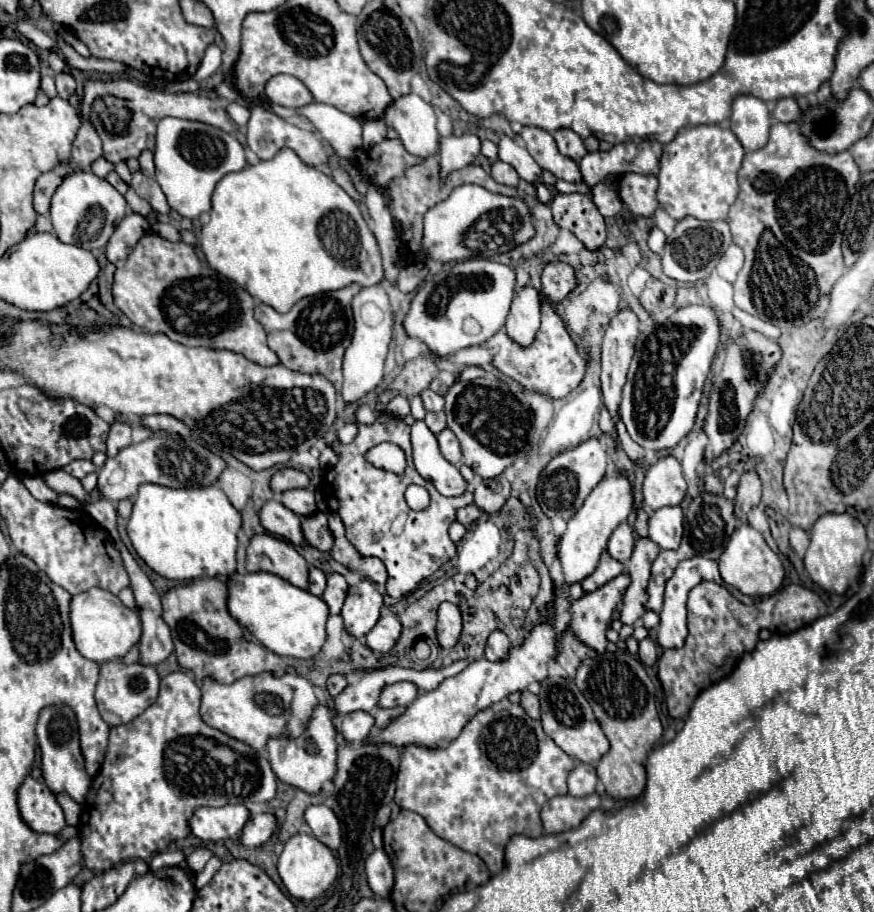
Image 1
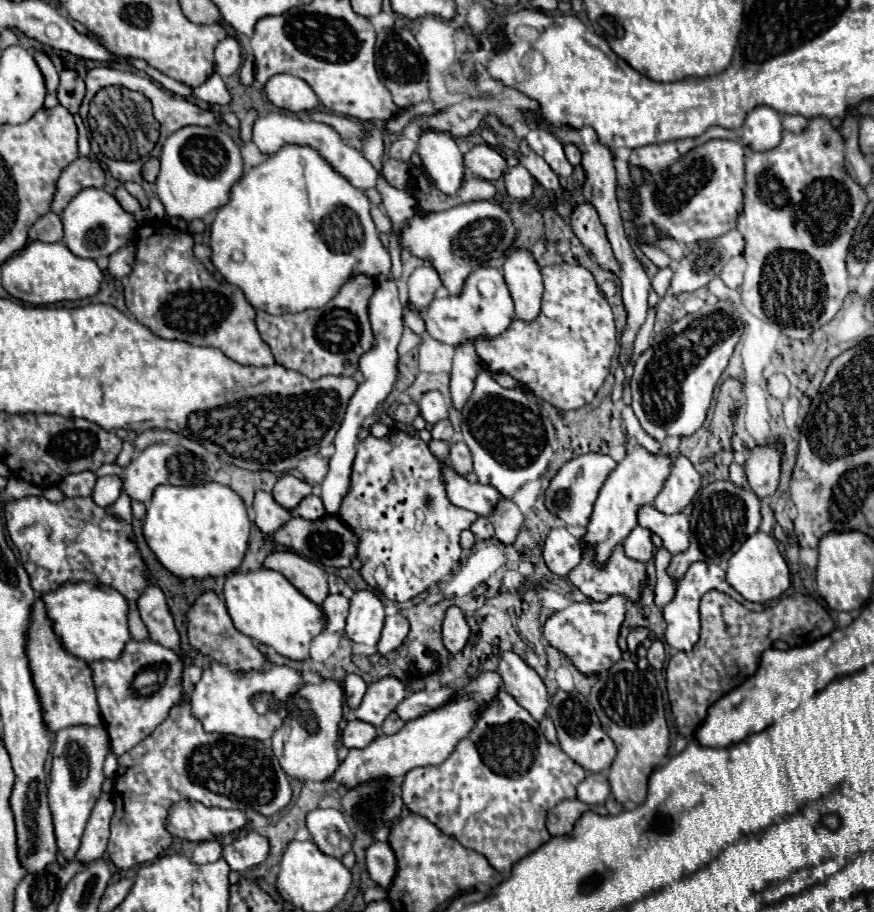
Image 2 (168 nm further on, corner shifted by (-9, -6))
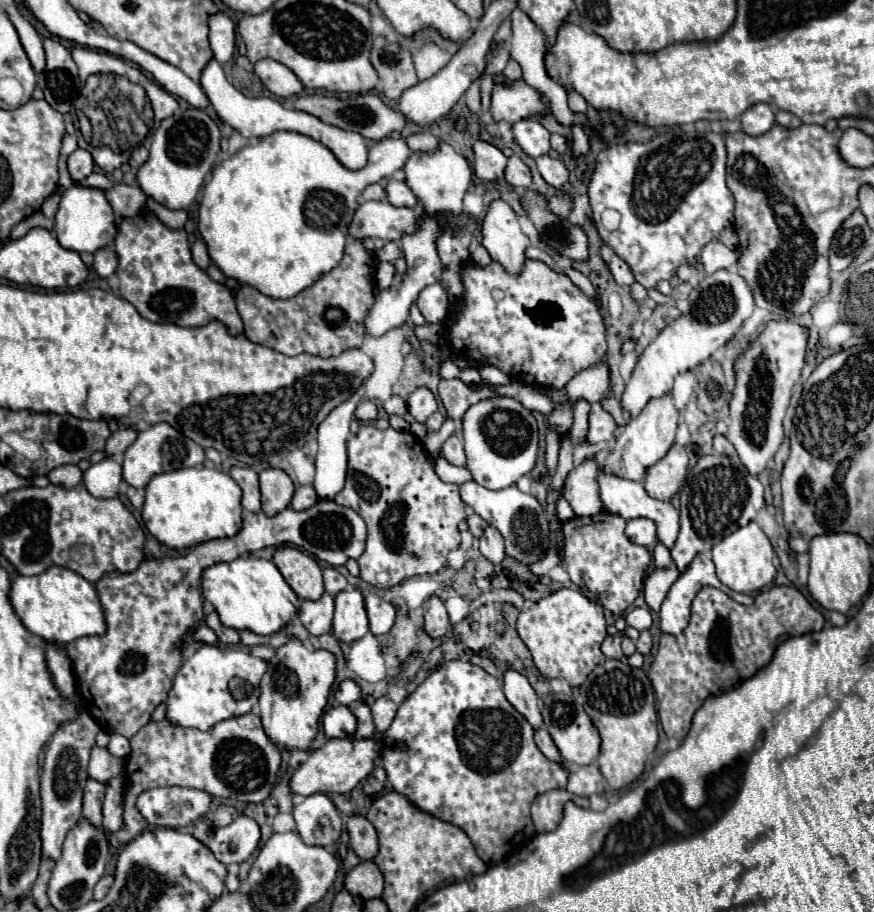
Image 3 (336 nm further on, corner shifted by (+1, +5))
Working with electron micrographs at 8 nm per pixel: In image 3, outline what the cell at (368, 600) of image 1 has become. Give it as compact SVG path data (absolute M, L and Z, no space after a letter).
M340 591L334 597L336 609L334 609L334 623L332 623L332 635L338 641L356 641L364 637L368 629L368 617L364 609L364 597L360 591Z

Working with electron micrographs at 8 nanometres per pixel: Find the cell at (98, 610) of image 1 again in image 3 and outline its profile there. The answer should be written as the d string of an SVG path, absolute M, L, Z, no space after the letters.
M50 567L34 577L18 575L10 585L8 597L22 625L48 643L66 645L78 637L106 633L104 613L94 585L66 567Z

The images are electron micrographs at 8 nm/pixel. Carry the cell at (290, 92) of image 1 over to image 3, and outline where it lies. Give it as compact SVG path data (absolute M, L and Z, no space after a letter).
M260 59L254 63L254 73L262 79L266 89L278 97L292 97L304 91L300 79L282 63L274 59Z

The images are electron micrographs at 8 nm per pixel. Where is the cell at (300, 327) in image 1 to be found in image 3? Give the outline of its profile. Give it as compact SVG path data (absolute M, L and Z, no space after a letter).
M348 239L338 267L292 299L272 299L256 287L242 285L236 293L236 307L244 321L244 335L290 357L300 353L336 357L348 349L362 347L364 317L374 305L374 267L372 253L360 241Z

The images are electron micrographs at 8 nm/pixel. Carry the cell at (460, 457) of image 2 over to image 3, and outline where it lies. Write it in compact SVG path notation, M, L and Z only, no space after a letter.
M456 435L448 437L442 445L442 457L452 463L452 465L458 465L458 467L464 467L466 465L466 455L464 455L464 447L462 443L458 441Z

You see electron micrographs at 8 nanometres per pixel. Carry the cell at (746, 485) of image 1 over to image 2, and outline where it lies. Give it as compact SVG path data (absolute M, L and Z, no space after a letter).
M780 444L754 448L750 458L746 460L746 476L750 490L760 498L768 498L778 488L778 476L780 476Z

